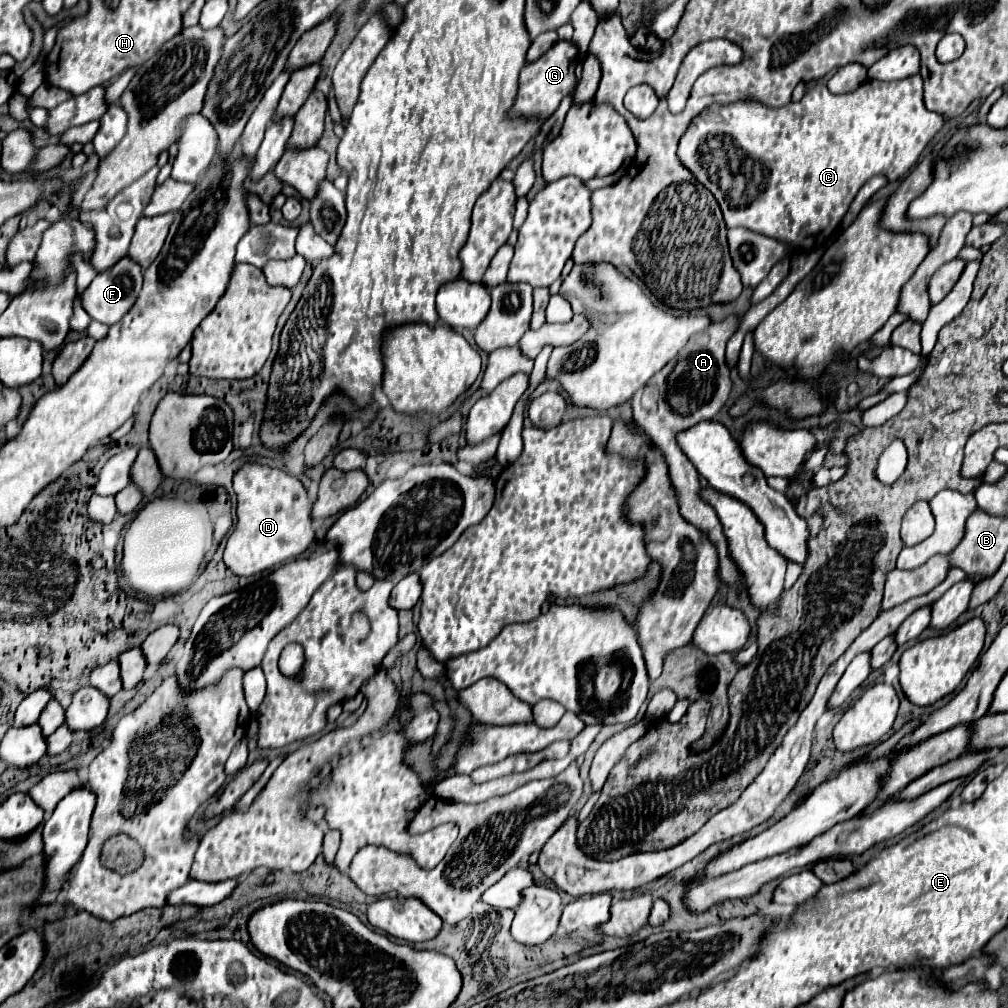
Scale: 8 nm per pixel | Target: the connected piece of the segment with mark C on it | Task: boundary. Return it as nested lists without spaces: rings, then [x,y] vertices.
[[[915,75],[901,81],[867,79],[859,85],[859,89],[847,95],[833,95],[825,85],[815,85],[799,103],[789,103],[779,109],[769,109],[751,101],[737,101],[725,107],[715,105],[693,119],[687,133],[679,141],[677,155],[681,163],[697,177],[697,181],[711,189],[723,211],[727,229],[745,227],[759,235],[777,239],[793,251],[803,251],[803,245],[818,248],[836,233],[853,197],[869,177],[881,173],[889,181],[901,179],[915,165],[929,139],[943,127],[943,117],[927,111],[921,99],[923,81],[919,75]]]

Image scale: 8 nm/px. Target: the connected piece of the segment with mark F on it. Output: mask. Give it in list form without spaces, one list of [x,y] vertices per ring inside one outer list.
[[[123,257],[117,265],[113,265],[109,271],[97,275],[93,279],[93,283],[87,287],[87,291],[81,295],[81,303],[83,309],[89,313],[91,319],[105,323],[105,325],[113,325],[117,321],[123,319],[123,315],[133,307],[139,291],[141,291],[141,283],[143,283],[143,271],[137,263],[133,263],[129,257]]]

